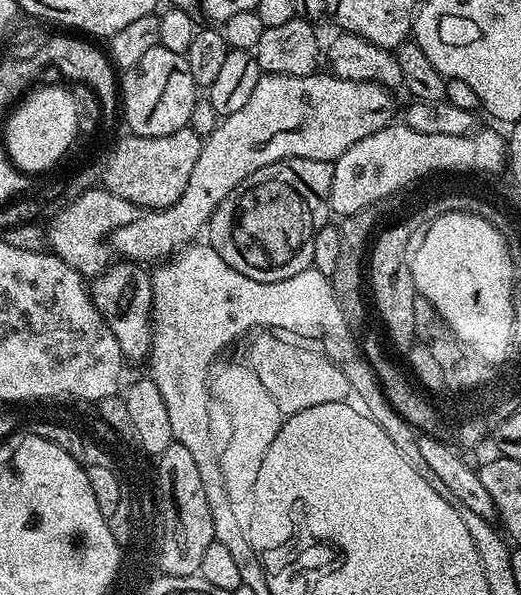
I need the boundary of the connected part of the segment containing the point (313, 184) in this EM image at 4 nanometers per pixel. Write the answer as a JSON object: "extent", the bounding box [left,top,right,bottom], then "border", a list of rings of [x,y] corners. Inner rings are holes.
{"extent":[207,157,333,281],"border":[[[288,157],[282,161],[271,163],[267,167],[259,167],[219,207],[213,212],[213,218],[207,226],[207,243],[217,252],[219,259],[227,263],[227,267],[235,267],[247,279],[256,281],[282,281],[291,279],[291,275],[299,275],[299,271],[310,268],[315,251],[315,235],[330,220],[329,192],[333,166],[328,161]]]}

